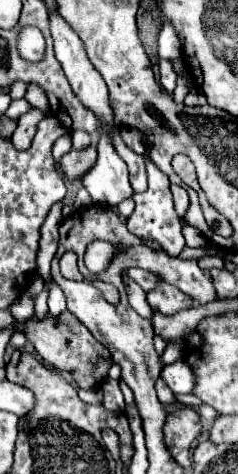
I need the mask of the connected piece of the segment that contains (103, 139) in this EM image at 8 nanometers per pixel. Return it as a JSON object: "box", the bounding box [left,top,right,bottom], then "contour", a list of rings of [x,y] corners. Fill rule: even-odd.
{"box":[81,127,133,207],"contour":[[[99,127],[97,151],[99,151],[97,163],[85,177],[81,177],[81,183],[91,193],[97,205],[115,207],[121,201],[129,199],[133,195],[133,189],[129,185],[125,161],[117,155],[117,151],[113,151],[109,135],[107,131],[103,131],[103,127]]]}

